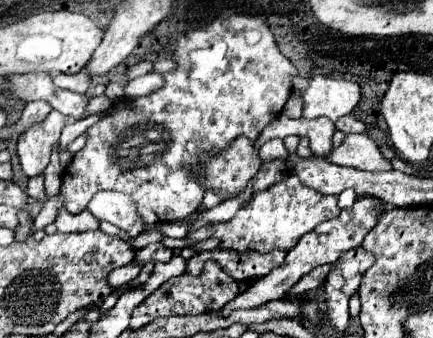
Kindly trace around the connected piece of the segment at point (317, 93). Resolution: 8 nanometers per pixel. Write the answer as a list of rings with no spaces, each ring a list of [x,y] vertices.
[[[316,75],[310,81],[310,87],[302,93],[302,99],[306,119],[328,117],[332,123],[336,123],[358,105],[360,85],[348,79]]]

